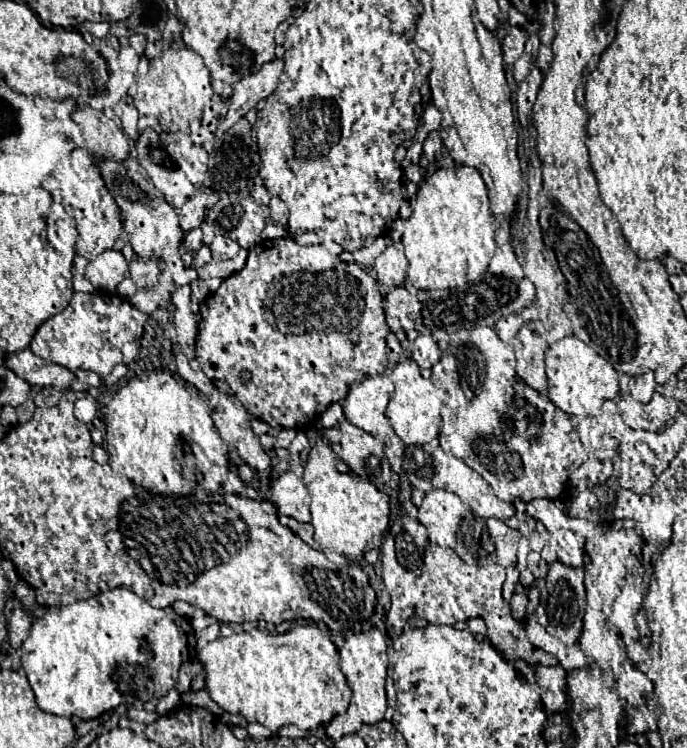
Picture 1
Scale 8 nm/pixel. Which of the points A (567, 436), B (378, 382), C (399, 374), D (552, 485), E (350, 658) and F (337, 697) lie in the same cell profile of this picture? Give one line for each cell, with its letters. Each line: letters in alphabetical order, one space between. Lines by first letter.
A D
B
C
E
F

